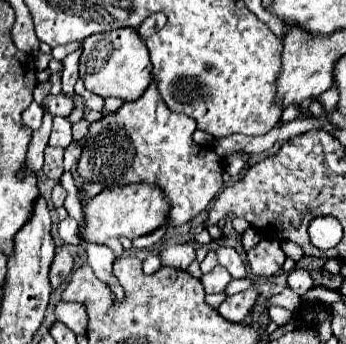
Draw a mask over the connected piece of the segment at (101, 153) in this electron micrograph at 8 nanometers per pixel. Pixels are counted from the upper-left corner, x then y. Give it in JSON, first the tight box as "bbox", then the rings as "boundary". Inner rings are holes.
{"bbox":[77,82,223,226],"boundary":[[[151,82],[143,96],[125,102],[115,114],[91,124],[77,170],[85,180],[103,182],[105,188],[133,182],[157,184],[171,200],[169,222],[175,226],[187,224],[207,208],[223,186],[221,158],[217,158],[215,150],[193,142],[193,132],[195,120],[169,112],[157,92],[157,84]]]}

